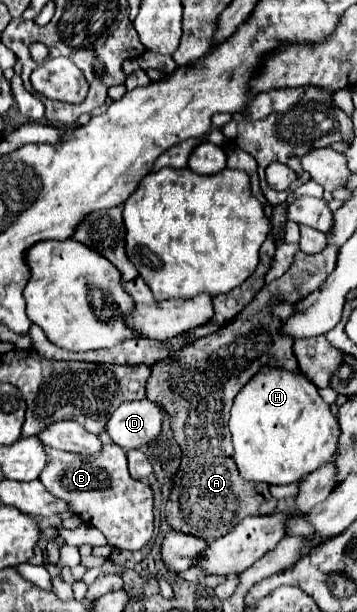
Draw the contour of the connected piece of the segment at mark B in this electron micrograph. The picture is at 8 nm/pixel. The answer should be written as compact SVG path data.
M103 444L97 456L81 456L45 446L45 454L49 456L49 464L39 476L43 486L59 500L65 500L81 520L99 528L109 544L141 550L153 538L153 492L147 482L129 476L123 448Z

